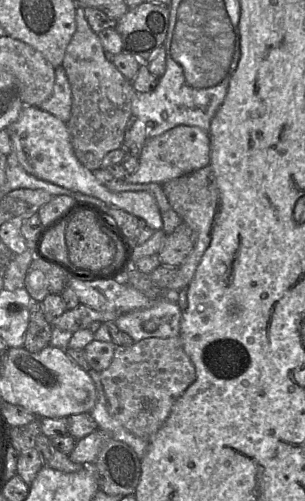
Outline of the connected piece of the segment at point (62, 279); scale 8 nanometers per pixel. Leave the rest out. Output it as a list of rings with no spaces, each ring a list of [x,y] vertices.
[[[34,258],[26,272],[24,288],[33,301],[41,302],[49,294],[61,294],[69,276],[57,265]]]

